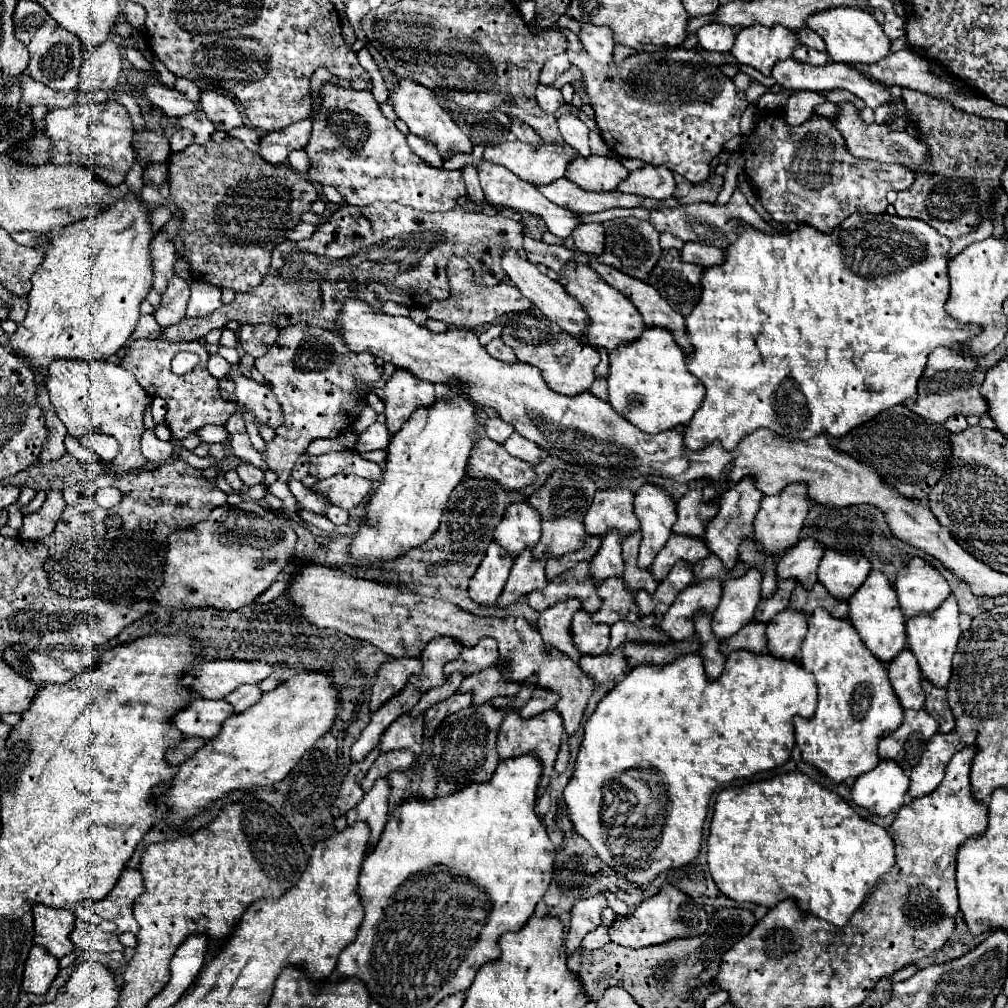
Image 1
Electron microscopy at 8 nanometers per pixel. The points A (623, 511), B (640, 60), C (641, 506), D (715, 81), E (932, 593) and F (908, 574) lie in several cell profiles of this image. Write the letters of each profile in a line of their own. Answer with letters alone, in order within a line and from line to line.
A
B D
C
E F

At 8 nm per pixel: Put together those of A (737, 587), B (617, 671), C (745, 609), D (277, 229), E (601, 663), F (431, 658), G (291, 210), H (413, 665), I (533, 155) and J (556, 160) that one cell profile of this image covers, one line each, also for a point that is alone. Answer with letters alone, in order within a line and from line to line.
A C
B E
D G
F
H
I J

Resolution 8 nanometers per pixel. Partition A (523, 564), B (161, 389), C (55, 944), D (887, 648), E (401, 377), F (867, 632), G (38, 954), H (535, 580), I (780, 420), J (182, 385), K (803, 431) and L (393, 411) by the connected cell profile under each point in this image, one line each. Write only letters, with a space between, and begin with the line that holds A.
A H
B J
C
D F
E L
G
I K

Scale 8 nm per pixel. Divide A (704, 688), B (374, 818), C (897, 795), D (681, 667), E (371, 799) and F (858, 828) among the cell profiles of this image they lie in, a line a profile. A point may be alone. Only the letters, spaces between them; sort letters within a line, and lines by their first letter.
A D
B E
C
F

